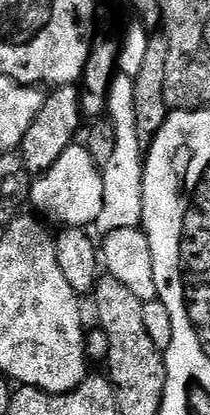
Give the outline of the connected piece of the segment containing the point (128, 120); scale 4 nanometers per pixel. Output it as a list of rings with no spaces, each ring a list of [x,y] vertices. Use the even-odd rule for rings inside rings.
[[[116,75],[111,81],[111,93],[107,96],[109,119],[115,125],[115,145],[113,158],[102,165],[104,180],[104,206],[97,221],[104,233],[113,230],[137,228],[143,223],[143,166],[145,163],[145,144],[137,127],[137,110],[135,109],[135,78]]]

